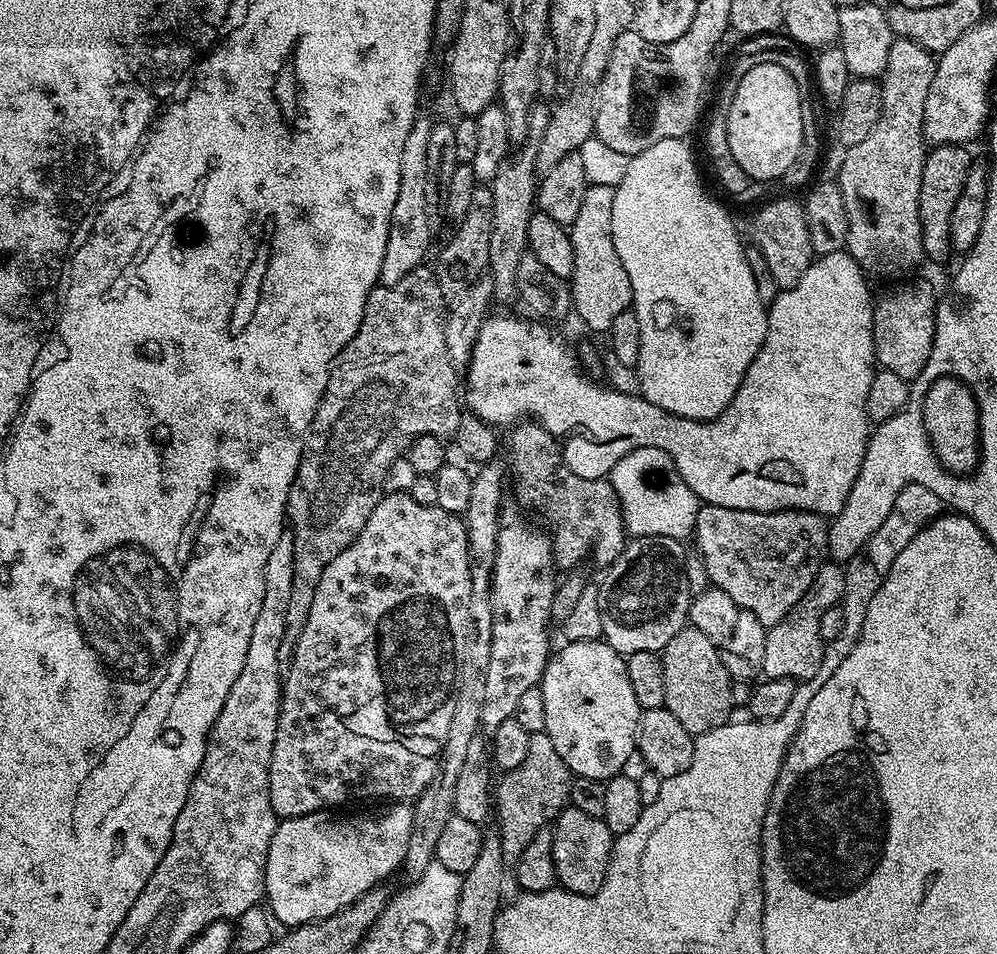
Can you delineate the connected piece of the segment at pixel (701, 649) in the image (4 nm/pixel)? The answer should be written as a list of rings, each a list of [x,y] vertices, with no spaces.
[[[686,626],[670,638],[662,653],[666,678],[664,707],[678,718],[678,722],[682,722],[682,726],[686,726],[693,737],[729,723],[731,716],[728,715],[734,712],[730,702],[734,677],[728,670],[725,657],[720,657],[716,648],[719,648],[717,641],[702,634],[702,630]]]

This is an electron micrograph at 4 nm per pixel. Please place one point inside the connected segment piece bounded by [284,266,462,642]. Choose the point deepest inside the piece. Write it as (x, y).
(393, 383)

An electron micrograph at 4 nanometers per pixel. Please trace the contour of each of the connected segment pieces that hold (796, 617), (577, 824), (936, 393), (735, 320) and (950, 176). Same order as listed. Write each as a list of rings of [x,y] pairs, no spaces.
[[[826,562],[818,570],[810,590],[777,624],[771,625],[766,632],[765,657],[760,672],[767,679],[786,678],[803,682],[812,680],[818,674],[818,666],[822,666],[824,657],[824,641],[818,634],[818,622],[822,622],[822,614],[830,610],[830,606],[840,604],[844,599],[844,573],[835,563]]]
[[[565,806],[551,825],[551,830],[554,834],[554,870],[559,887],[568,892],[576,892],[580,896],[593,896],[602,886],[608,873],[608,864],[612,861],[614,837],[606,822],[601,817],[591,816],[577,808]]]
[[[943,376],[931,384],[923,398],[923,426],[936,459],[948,472],[969,475],[980,458],[980,412],[976,396],[954,376]]]
[[[666,138],[662,142],[654,142],[654,146],[642,150],[637,156],[629,159],[626,178],[622,178],[622,182],[615,187],[612,237],[614,250],[618,250],[618,258],[622,258],[622,266],[626,266],[626,274],[630,274],[632,308],[638,318],[638,326],[644,328],[644,351],[641,352],[635,366],[636,374],[640,377],[639,395],[654,406],[662,406],[662,410],[675,416],[691,420],[713,420],[722,414],[722,410],[726,410],[726,406],[730,406],[746,370],[750,370],[750,362],[754,362],[758,350],[764,344],[768,333],[768,310],[759,297],[754,274],[751,273],[746,260],[744,252],[746,244],[740,241],[740,236],[736,233],[736,224],[728,217],[727,210],[714,197],[708,196],[707,190],[704,189],[688,142],[684,138]]]
[[[938,144],[924,157],[920,191],[920,233],[924,254],[929,261],[944,260],[953,255],[950,242],[950,212],[958,202],[958,194],[962,194],[966,174],[970,174],[970,166],[974,162],[974,156],[968,151],[963,144]]]

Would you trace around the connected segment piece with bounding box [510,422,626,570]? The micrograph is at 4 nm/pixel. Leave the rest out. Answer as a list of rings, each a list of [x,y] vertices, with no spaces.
[[[521,422],[511,432],[510,472],[516,475],[519,507],[544,515],[543,523],[552,537],[552,555],[557,565],[564,570],[575,569],[591,552],[601,566],[613,564],[624,549],[626,529],[624,511],[611,483],[607,479],[578,478],[564,465],[558,441],[542,425]]]

